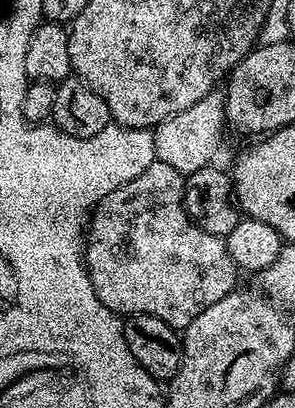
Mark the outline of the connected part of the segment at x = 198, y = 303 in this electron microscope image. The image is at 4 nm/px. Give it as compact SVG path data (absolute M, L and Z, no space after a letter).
M156 161L147 169L143 169L143 173L139 177L135 177L135 181L127 181L127 185L119 185L119 189L107 193L107 197L103 197L101 202L93 208L85 240L85 265L89 268L91 285L95 285L95 293L99 297L99 301L103 301L103 305L107 305L107 309L111 309L122 317L154 315L159 317L159 321L171 325L174 329L183 329L187 325L191 325L191 321L195 321L195 317L199 317L199 313L203 313L203 309L215 305L215 301L223 301L223 297L230 295L238 286L239 269L235 265L231 253L227 253L224 238L196 227L189 219L189 214L185 212L185 176L179 174L175 169L171 169L171 165L163 165Z

